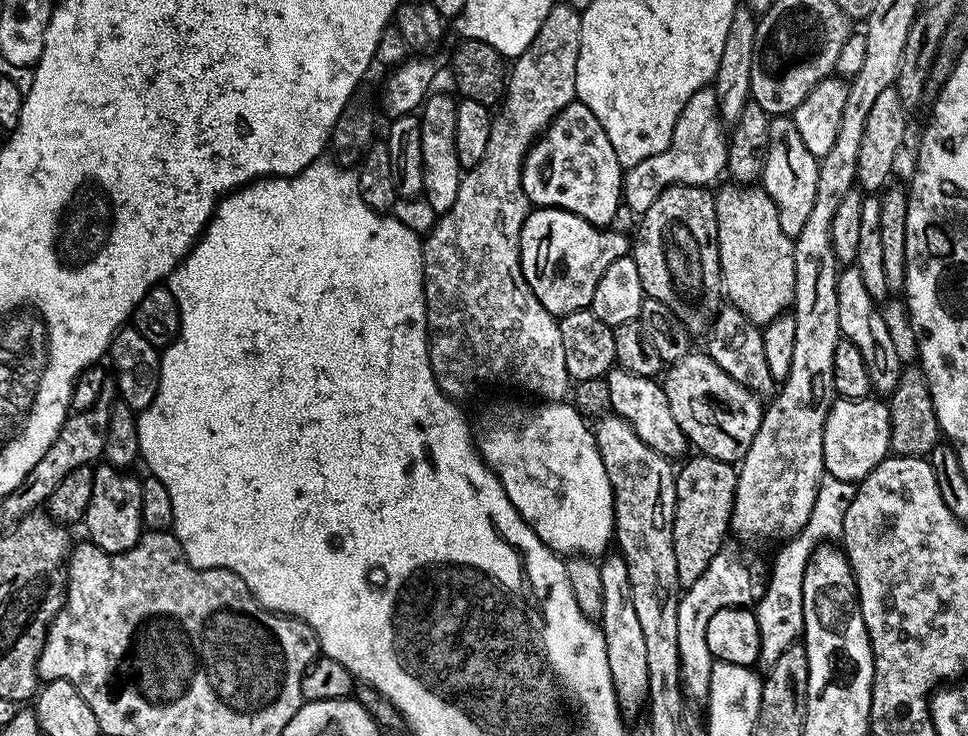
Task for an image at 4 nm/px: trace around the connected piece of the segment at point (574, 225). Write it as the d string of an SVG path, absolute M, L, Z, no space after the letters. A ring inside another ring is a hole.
M537 207L529 211L526 222L522 226L520 235L520 265L522 274L534 290L538 302L554 317L563 318L572 312L583 312L591 309L594 298L594 286L598 286L598 278L606 274L606 266L614 262L619 256L629 255L630 242L620 232L601 230L595 224L586 222L573 212L563 212L560 208Z

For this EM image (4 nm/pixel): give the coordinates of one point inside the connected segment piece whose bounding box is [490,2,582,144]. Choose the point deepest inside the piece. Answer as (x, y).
(543, 81)

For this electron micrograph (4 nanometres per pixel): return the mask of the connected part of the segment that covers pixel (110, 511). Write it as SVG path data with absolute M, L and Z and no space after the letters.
M101 463L92 473L90 502L86 506L83 527L88 527L87 539L97 544L103 552L125 552L140 541L143 524L143 486L128 470Z

